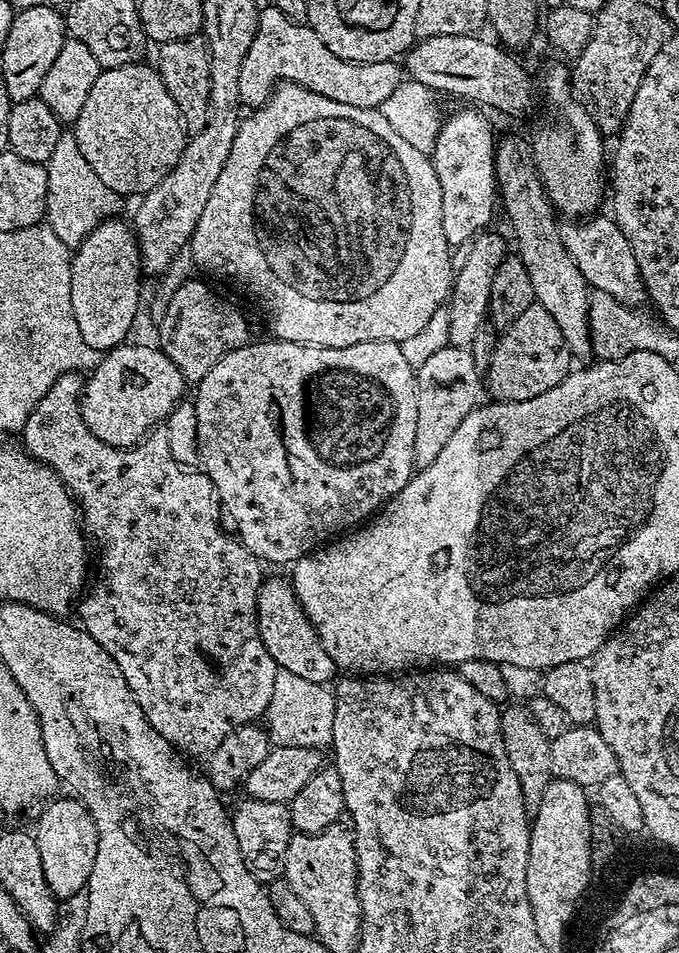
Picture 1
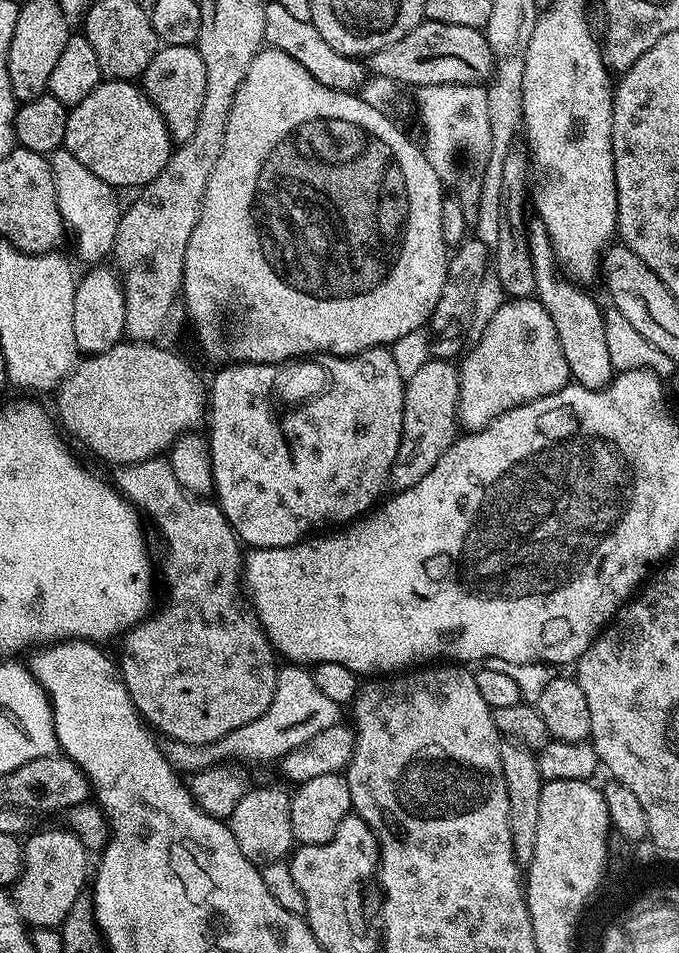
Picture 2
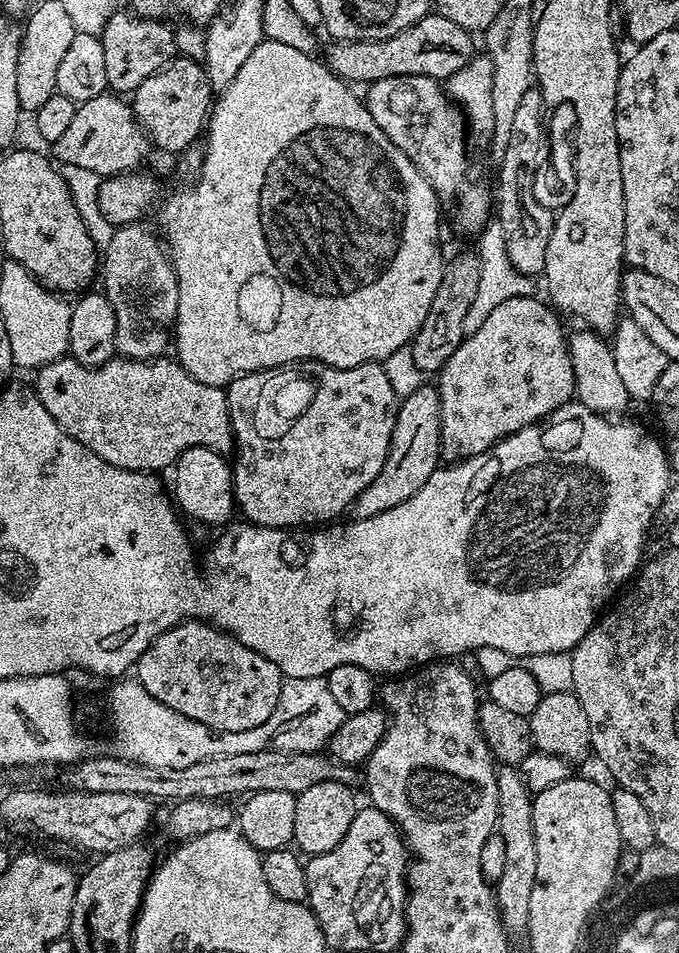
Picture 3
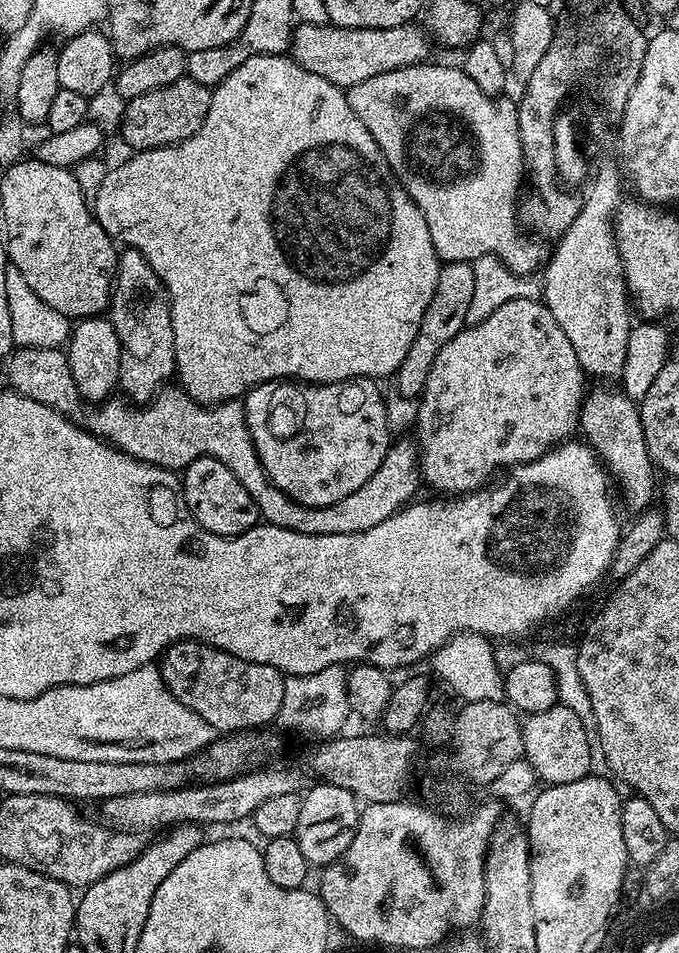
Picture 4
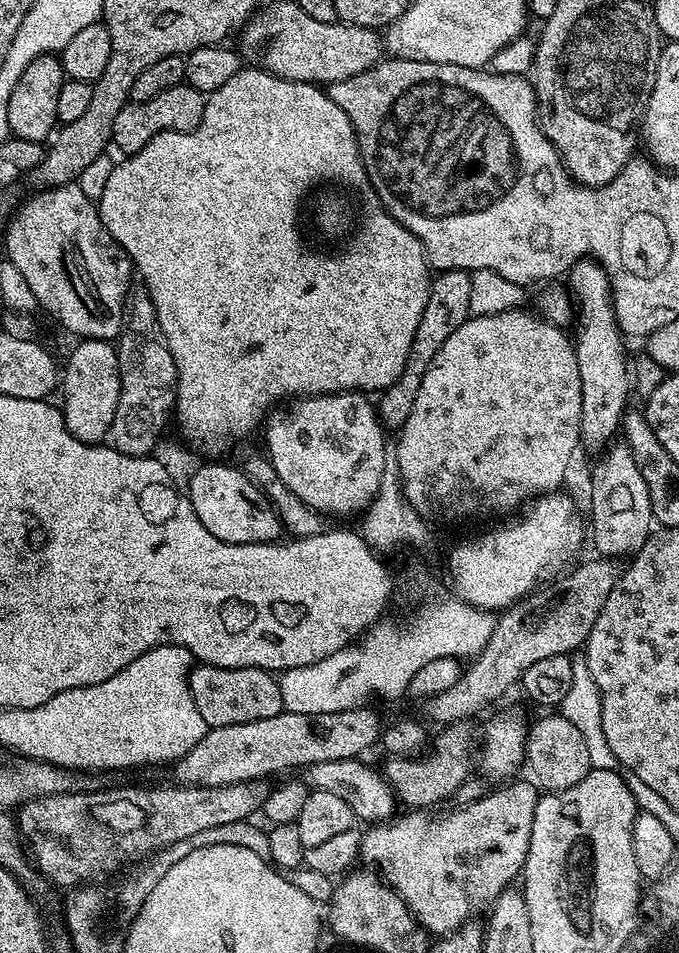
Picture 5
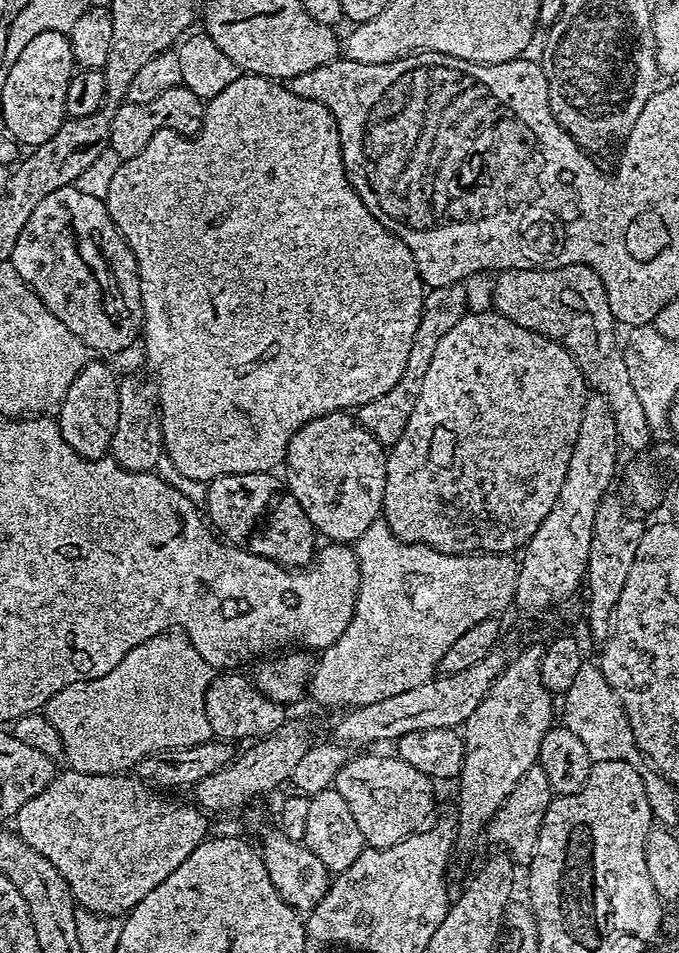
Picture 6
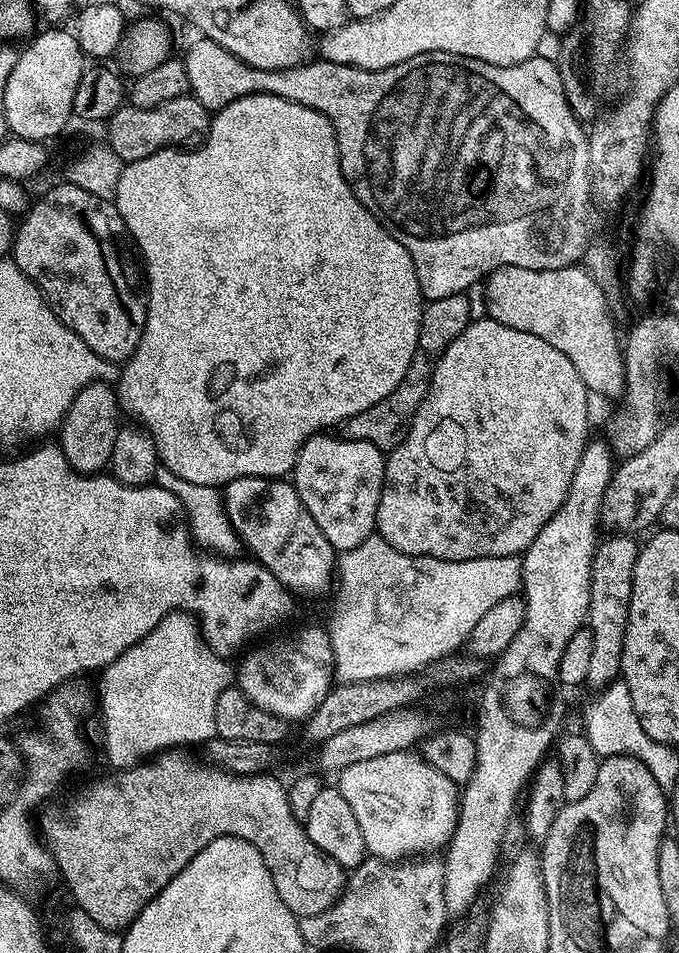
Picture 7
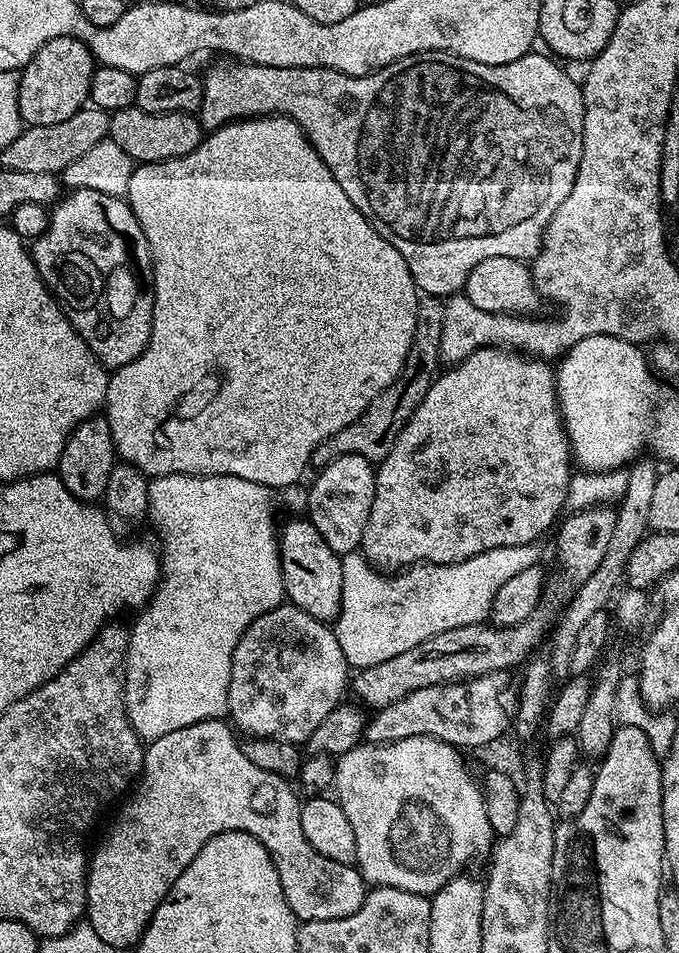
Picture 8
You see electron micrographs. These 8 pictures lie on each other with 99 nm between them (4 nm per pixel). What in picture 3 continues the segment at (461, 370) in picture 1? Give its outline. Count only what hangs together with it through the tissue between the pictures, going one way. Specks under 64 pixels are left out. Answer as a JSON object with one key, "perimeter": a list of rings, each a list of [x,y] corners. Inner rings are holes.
{"perimeter":[[[424,382],[421,387],[401,399],[396,409],[394,434],[390,438],[390,450],[386,454],[386,462],[382,462],[382,470],[378,470],[378,478],[358,494],[350,512],[357,520],[374,518],[374,514],[382,514],[394,506],[406,502],[406,498],[414,498],[422,486],[426,486],[426,478],[441,467],[440,451],[440,394],[430,383]]]}

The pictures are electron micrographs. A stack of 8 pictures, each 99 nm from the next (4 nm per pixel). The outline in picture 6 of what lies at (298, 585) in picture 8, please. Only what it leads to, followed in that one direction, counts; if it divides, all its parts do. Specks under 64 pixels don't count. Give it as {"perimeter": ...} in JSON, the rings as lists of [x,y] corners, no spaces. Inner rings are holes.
{"perimeter":[[[272,472],[226,474],[207,481],[206,516],[211,527],[227,543],[273,560],[283,568],[304,570],[316,559],[318,533],[315,526],[306,518],[306,510],[298,506],[298,498],[294,498],[285,481]]]}

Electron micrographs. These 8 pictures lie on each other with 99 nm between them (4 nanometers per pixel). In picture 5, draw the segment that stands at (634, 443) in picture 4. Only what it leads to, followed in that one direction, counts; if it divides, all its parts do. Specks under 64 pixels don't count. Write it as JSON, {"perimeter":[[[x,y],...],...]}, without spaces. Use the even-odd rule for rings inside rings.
{"perimeter":[[[613,443],[600,458],[592,468],[590,540],[596,543],[601,557],[628,558],[647,542],[654,531],[650,490],[646,490],[646,478],[642,478],[642,470],[638,470],[638,462],[627,444]]]}

